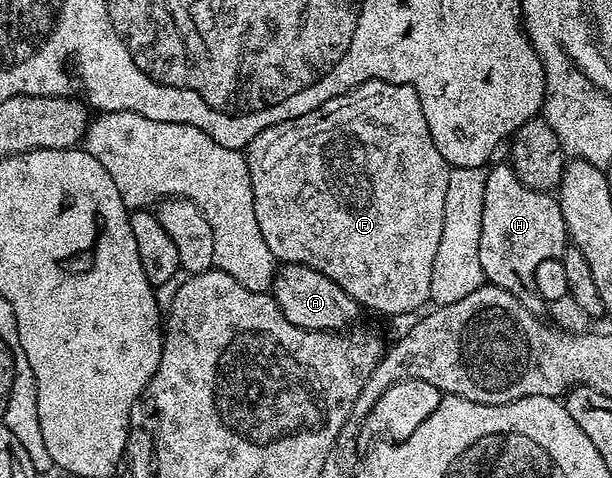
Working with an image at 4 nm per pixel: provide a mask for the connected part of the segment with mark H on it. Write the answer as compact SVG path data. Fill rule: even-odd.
M495 164L487 169L488 177L484 183L478 257L487 283L528 302L536 290L534 270L538 270L542 262L563 257L565 248L569 247L566 222L555 195L522 186L511 164Z

